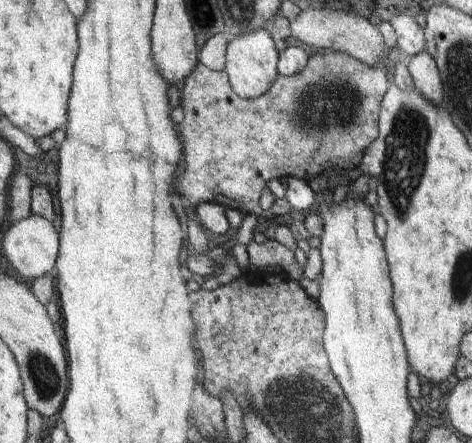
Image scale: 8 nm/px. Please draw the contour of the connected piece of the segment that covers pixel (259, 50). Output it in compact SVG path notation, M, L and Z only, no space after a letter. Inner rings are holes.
M269 28L256 29L253 33L243 34L228 43L226 47L226 68L228 80L233 91L242 98L255 99L263 95L280 76L278 51Z

